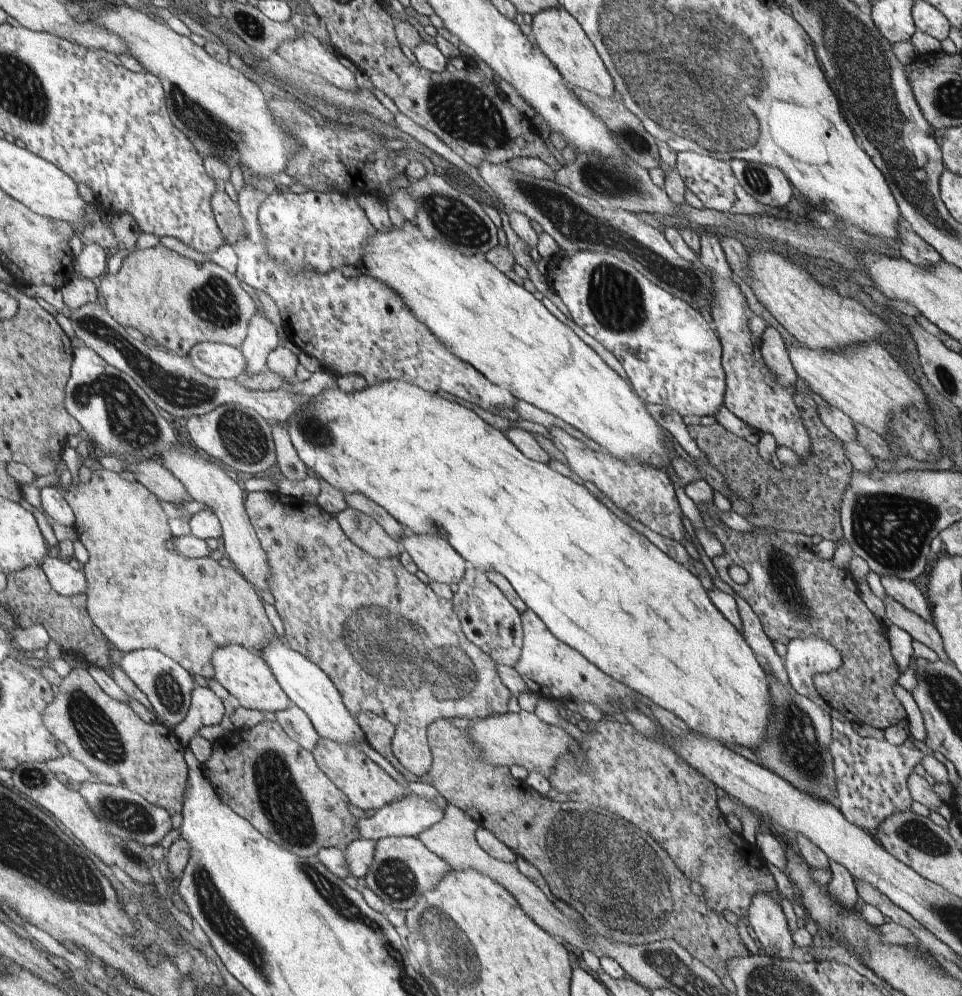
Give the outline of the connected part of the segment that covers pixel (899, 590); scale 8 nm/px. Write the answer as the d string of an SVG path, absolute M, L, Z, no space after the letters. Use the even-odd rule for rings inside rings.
M880 575L879 577L888 595L912 612L919 614L923 619L931 622L931 604L912 581L901 579L897 576Z

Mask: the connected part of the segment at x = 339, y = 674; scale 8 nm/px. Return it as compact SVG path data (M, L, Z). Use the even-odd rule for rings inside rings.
M250 491L246 496L246 509L271 564L273 574L269 579L269 590L275 598L276 602L274 605L283 621L285 628L284 640L288 646L305 656L308 660L311 660L330 677L330 680L332 680L343 696L347 709L353 715L356 716L360 711L372 711L378 716L389 720L396 730L399 728L402 728L402 730L408 730L408 728L418 728L420 730L422 728L424 730L430 724L438 722L439 719L464 717L479 720L492 715L508 714L508 698L510 698L511 689L500 680L495 660L478 645L468 640L463 631L462 622L455 611L454 602L441 597L430 584L425 584L415 574L411 574L400 563L399 557L380 559L373 557L371 553L364 552L340 528L335 517L322 508L319 509L319 526L316 526L316 522L310 520L312 516L305 515L306 510L312 510L312 508L309 508L309 505L304 503L304 498L302 497L282 495L279 492ZM298 548L302 548L302 552L304 552L302 556L298 556Z

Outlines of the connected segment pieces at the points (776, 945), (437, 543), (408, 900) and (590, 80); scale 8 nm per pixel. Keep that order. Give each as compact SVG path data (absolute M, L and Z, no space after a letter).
M765 892L754 893L746 920L756 933L763 954L792 959L795 942L779 902Z
M407 531L400 545L430 581L458 586L467 572L468 562L443 537L414 535Z
M386 837L377 840L373 861L360 882L380 896L388 909L407 911L414 908L425 893L434 891L452 870L443 858L428 850L418 837Z
M564 7L547 8L533 15L531 31L537 40L538 48L551 60L552 64L559 69L560 74L570 84L578 88L595 92L598 96L617 98L615 83L607 65L603 63L598 49L592 44L586 30L572 13Z

